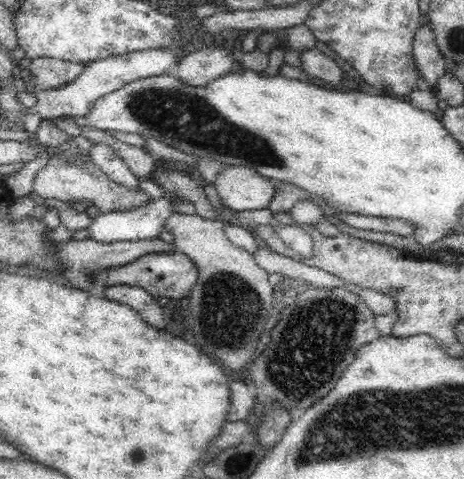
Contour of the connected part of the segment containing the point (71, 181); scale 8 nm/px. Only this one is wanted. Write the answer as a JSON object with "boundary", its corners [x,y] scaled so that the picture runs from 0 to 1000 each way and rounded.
{"boundary":[[[131,244],[112,253],[127,271],[144,278],[144,288],[123,309],[123,328],[112,328],[93,357],[80,361],[73,397],[101,420],[123,418],[149,424],[166,422],[175,430],[203,428],[218,447],[254,443],[256,438],[280,438],[310,430],[330,415],[308,397],[278,397],[244,378],[231,378],[231,367],[222,363],[198,338],[194,317],[179,311],[166,290],[179,278],[159,259],[153,244]]]}

